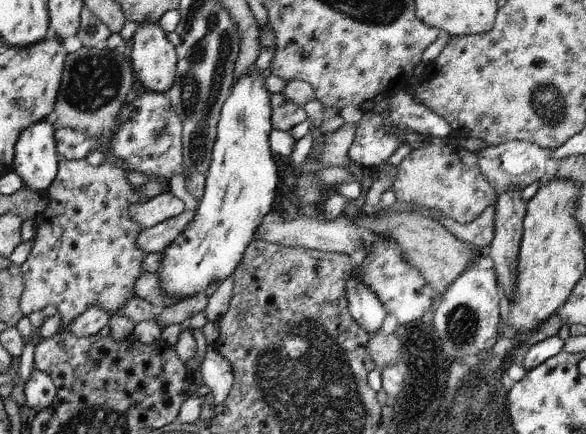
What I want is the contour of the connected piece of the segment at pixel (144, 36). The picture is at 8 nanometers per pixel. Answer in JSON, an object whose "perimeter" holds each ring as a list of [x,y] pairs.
{"perimeter":[[[144,21],[132,40],[132,69],[148,92],[167,93],[175,85],[178,51],[159,23]]]}

